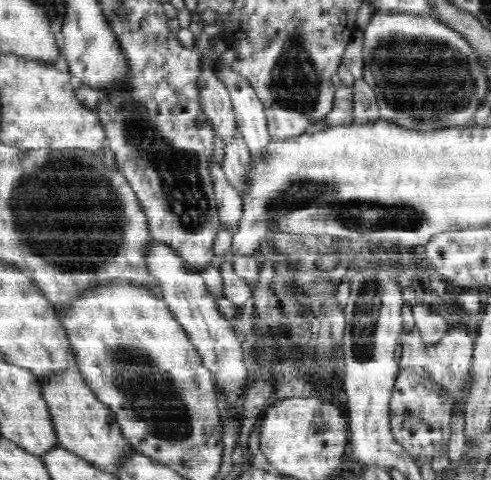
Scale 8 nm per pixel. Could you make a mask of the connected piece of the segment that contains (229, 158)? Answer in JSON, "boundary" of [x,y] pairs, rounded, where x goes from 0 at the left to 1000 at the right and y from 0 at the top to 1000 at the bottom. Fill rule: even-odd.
{"boundary":[[[481,265],[481,281],[468,290],[464,302],[456,302],[450,350],[468,385],[475,385],[477,394],[485,396],[489,410],[495,406],[495,377],[499,375],[509,335],[511,319]]]}

